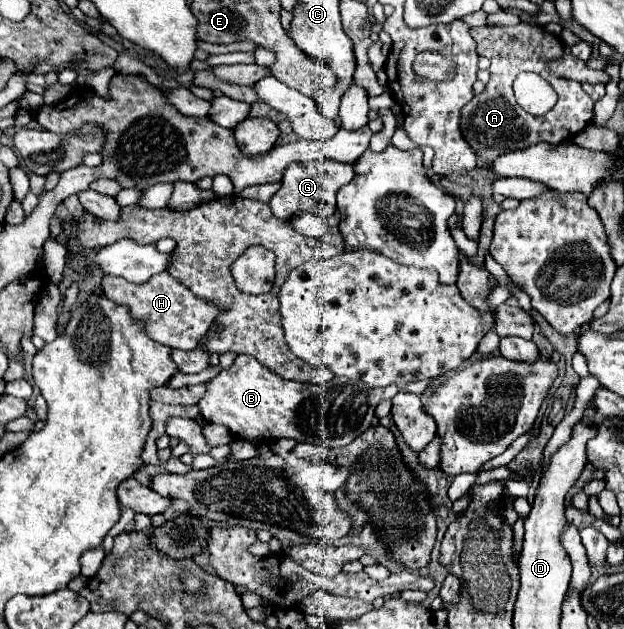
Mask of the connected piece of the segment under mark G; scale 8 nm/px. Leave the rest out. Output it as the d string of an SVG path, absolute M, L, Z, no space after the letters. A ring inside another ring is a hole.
M318 160L308 164L290 164L284 172L280 190L272 196L270 208L282 220L292 220L302 214L328 218L336 212L336 192L354 178L354 166L334 160Z

